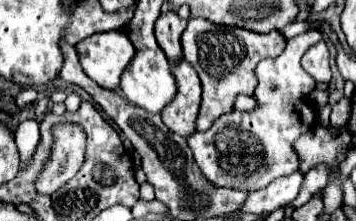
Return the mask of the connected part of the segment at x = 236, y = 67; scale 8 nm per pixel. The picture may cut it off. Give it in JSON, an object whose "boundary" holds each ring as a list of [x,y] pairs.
{"boundary":[[[188,19],[188,27],[182,33],[184,57],[196,69],[202,81],[202,103],[196,119],[196,131],[206,131],[220,115],[232,111],[234,97],[238,93],[252,95],[256,87],[254,67],[264,57],[276,57],[286,47],[286,39],[280,31],[254,33],[240,27],[216,27],[204,19]]]}

